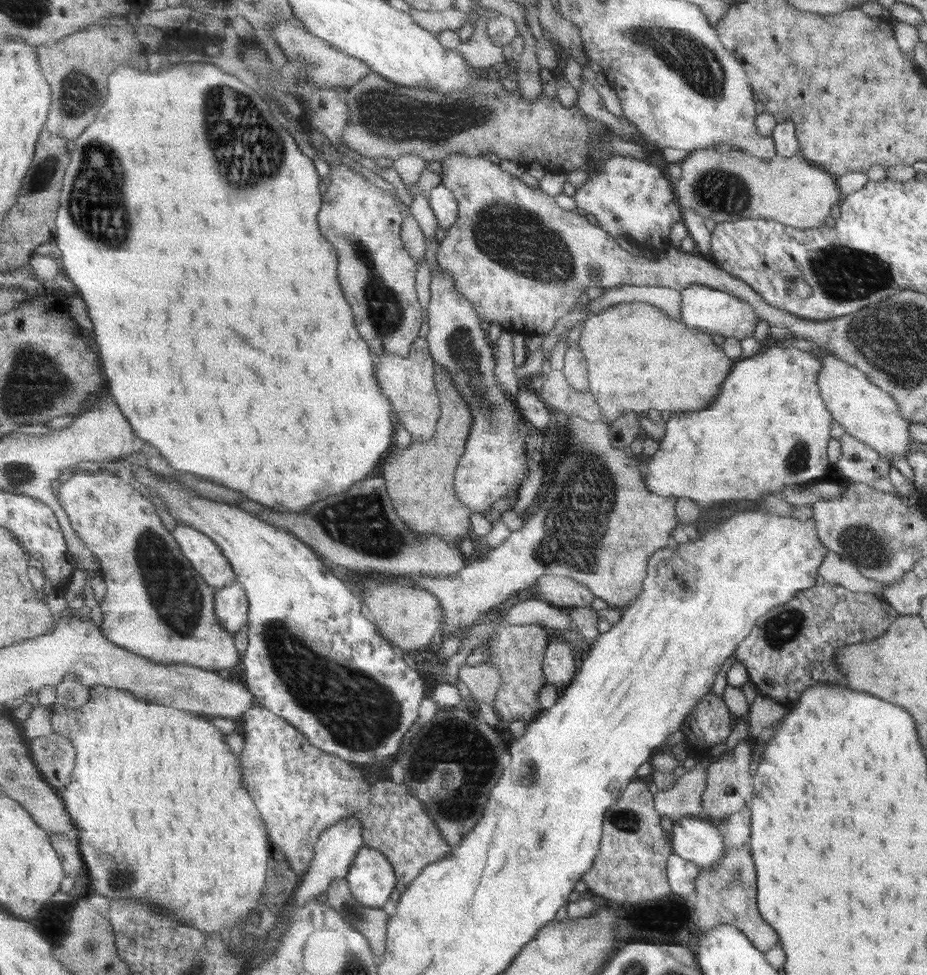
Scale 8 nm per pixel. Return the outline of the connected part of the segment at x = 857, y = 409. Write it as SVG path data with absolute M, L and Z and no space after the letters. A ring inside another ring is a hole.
M827 352L817 359L821 361L821 370L816 378L819 396L831 413L831 418L842 426L845 433L875 450L879 458L887 460L889 464L893 458L905 456L911 443L907 429L909 422L899 415L891 395L871 384L863 372L841 362L832 353Z

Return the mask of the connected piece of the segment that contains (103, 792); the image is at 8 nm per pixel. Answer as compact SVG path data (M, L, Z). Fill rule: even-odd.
M97 685L92 688L91 700L87 704L74 709L65 708L65 705L56 703L52 708L52 726L55 733L59 733L71 740L77 750L76 766L71 773L71 783L67 785L66 809L71 815L75 827L79 829L80 840L78 846L82 852L82 857L86 862L89 871L92 890L99 893L109 894L111 899L139 899L139 901L149 901L163 907L163 911L173 913L177 919L195 924L197 928L203 929L207 933L222 933L224 930L233 930L237 925L241 925L251 909L259 906L263 891L267 884L267 869L270 860L270 834L267 830L265 820L259 807L255 806L253 796L247 792L243 785L243 761L241 755L235 756L231 746L225 742L225 735L221 728L217 728L213 722L203 713L194 713L185 709L159 706L150 704L149 701L137 698L135 693L119 688L109 688ZM109 856L121 856L123 860L113 862ZM121 874L131 874L131 884L125 888L125 892L117 892L111 888L111 880Z

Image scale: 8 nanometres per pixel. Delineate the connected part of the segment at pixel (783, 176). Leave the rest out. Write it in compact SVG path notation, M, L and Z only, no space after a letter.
M713 149L688 152L681 163L681 178L674 183L674 187L681 210L693 209L704 220L711 219L714 223L722 223L763 217L798 229L814 229L828 225L829 210L843 197L833 175L805 160L799 154L790 157L776 154L773 158L760 159L751 154L727 149L722 152L715 152Z

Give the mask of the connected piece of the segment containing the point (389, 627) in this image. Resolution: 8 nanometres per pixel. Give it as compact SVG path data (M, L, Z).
M403 582L380 583L379 586L366 587L364 595L365 612L370 620L376 623L383 638L387 638L393 646L405 652L434 646L444 624L445 614L439 598L427 589L415 587Z

